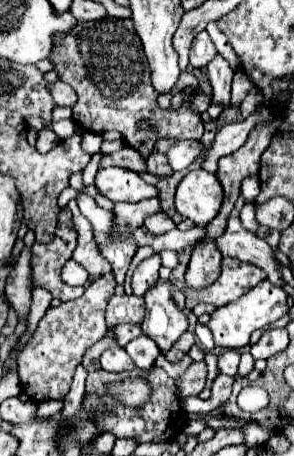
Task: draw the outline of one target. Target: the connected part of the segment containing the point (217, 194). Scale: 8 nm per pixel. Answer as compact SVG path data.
M202 168L190 170L176 190L176 212L192 222L206 226L212 222L224 200L224 190L216 174L210 174Z

